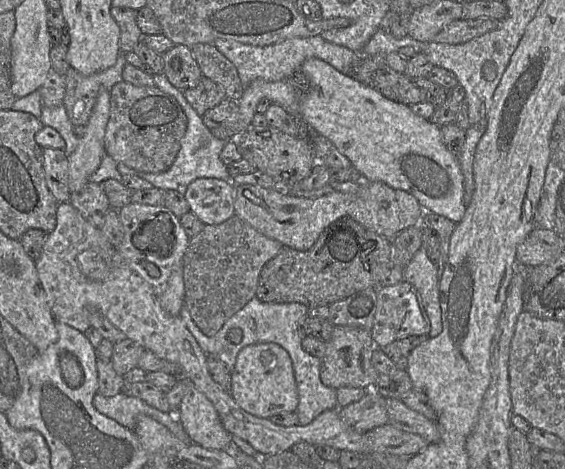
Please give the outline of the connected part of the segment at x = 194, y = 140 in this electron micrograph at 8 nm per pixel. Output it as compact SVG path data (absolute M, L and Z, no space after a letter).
M164 74L153 75L155 86L174 97L187 117L187 129L181 140L181 148L172 166L165 172L146 173L134 170L123 163L118 163L117 169L122 176L138 176L162 190L176 190L185 196L188 185L198 178L216 178L231 181L227 166L220 159L221 151L227 141L214 137L203 123L202 117L187 102L183 91L174 87Z

